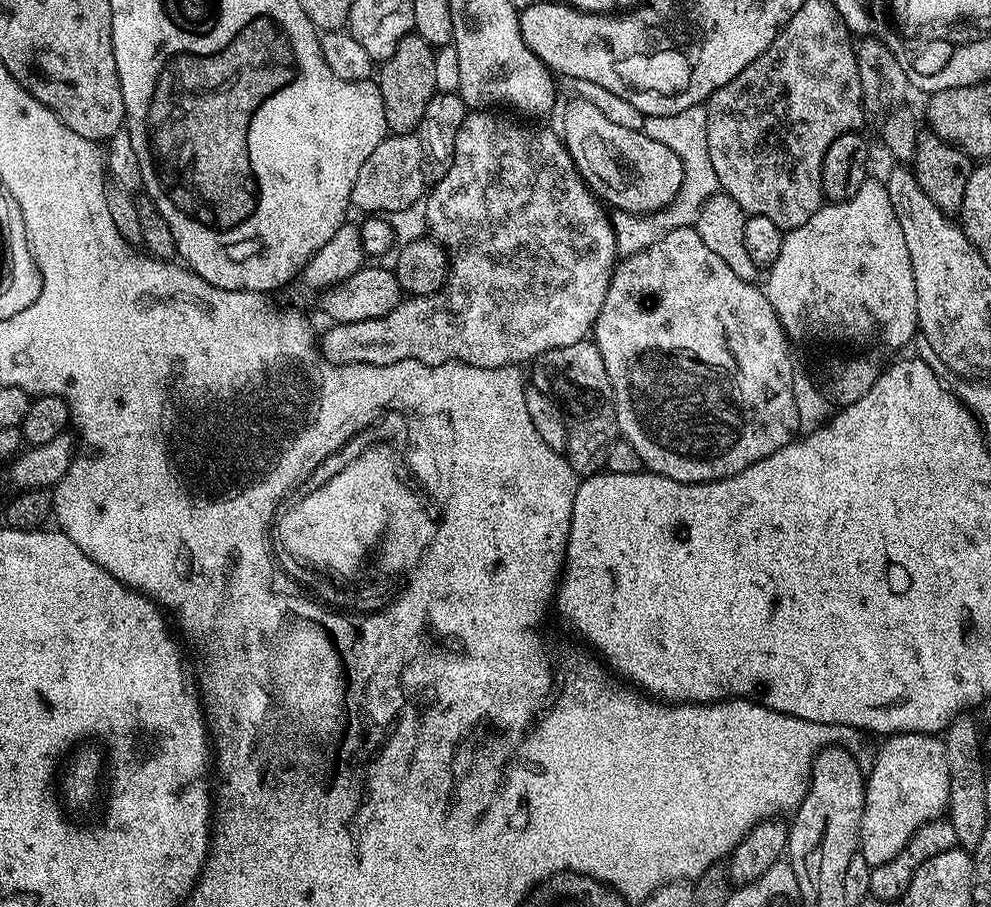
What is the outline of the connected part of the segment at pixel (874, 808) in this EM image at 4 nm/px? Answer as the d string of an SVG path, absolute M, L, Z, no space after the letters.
M897 734L883 741L880 753L866 776L864 813L860 823L858 854L869 862L883 862L898 858L910 838L924 824L945 815L950 798L950 770L946 762L943 739L936 734Z

